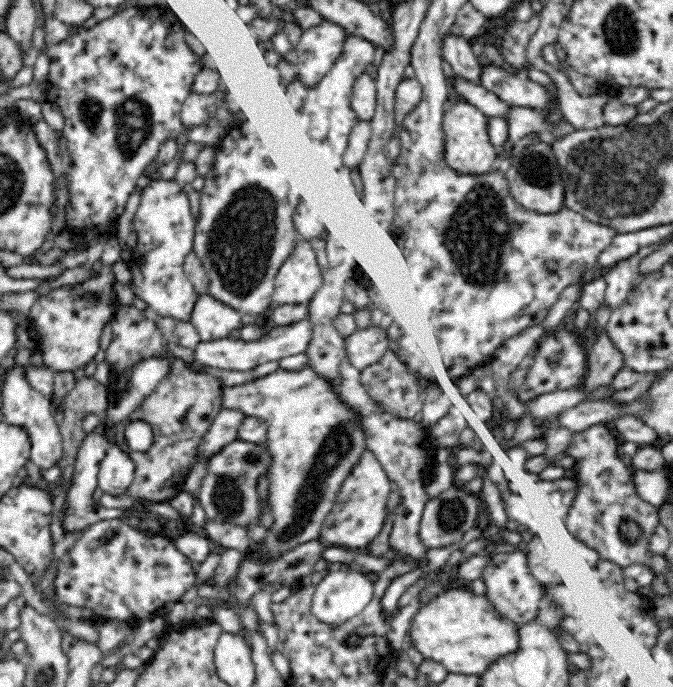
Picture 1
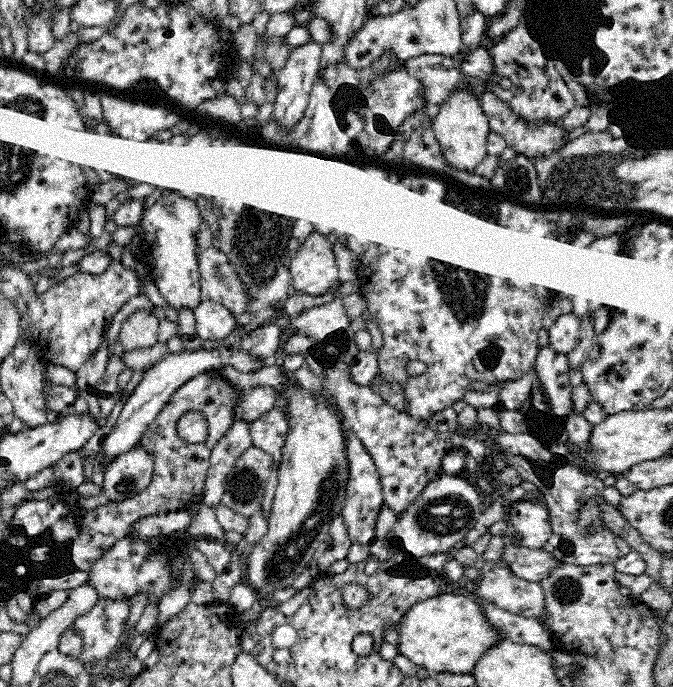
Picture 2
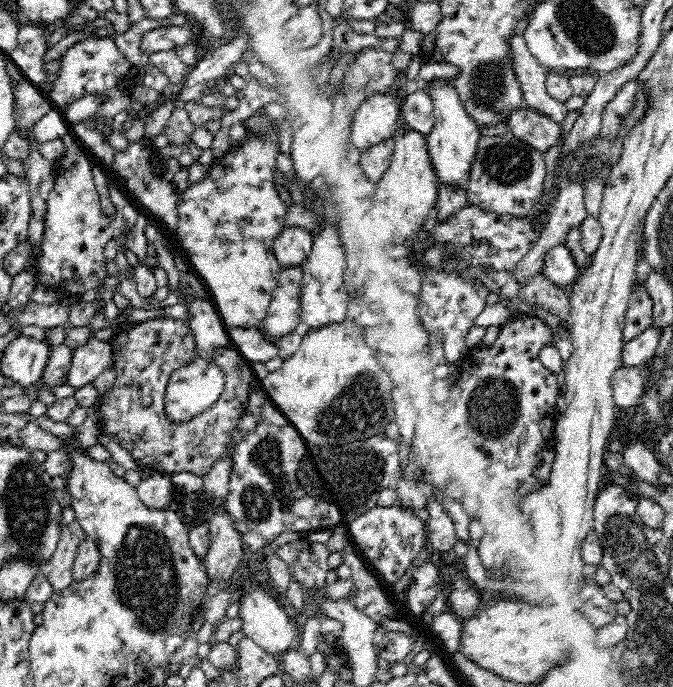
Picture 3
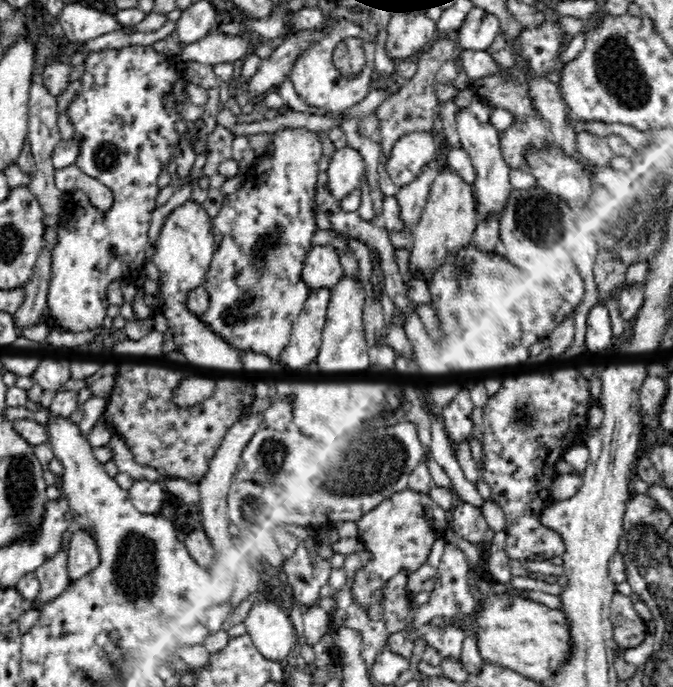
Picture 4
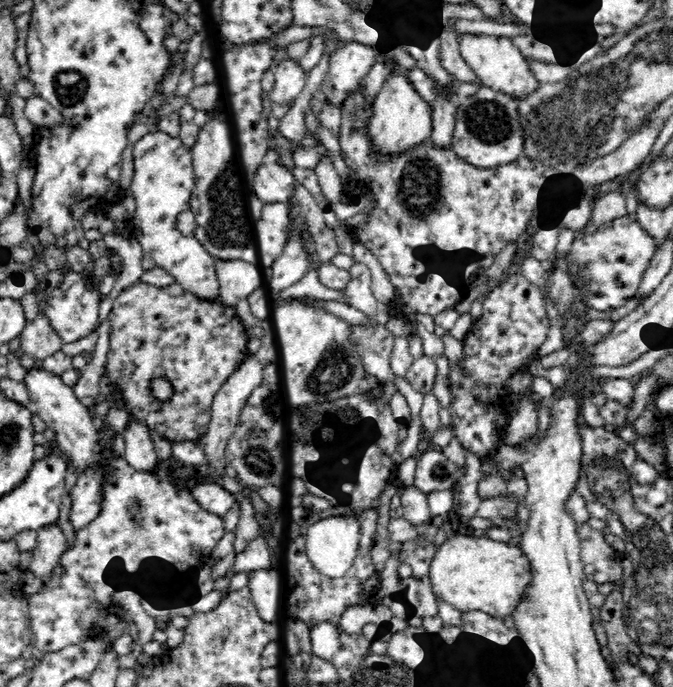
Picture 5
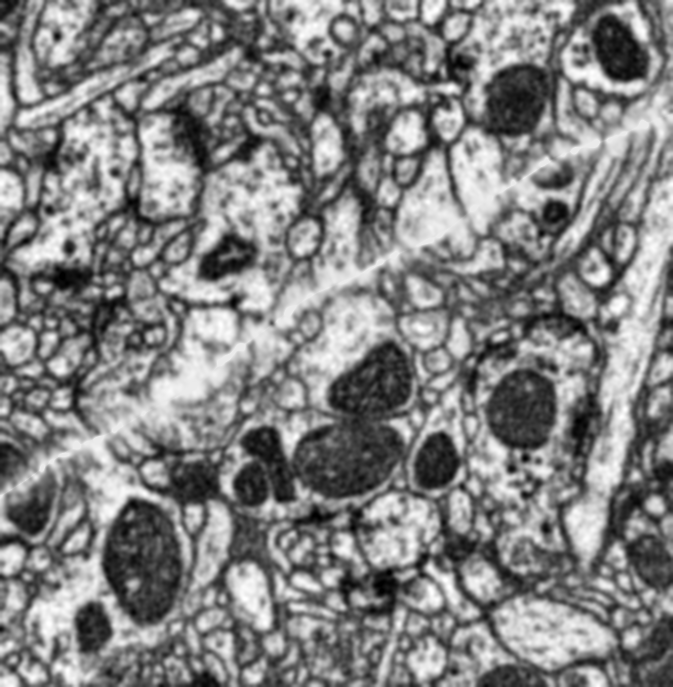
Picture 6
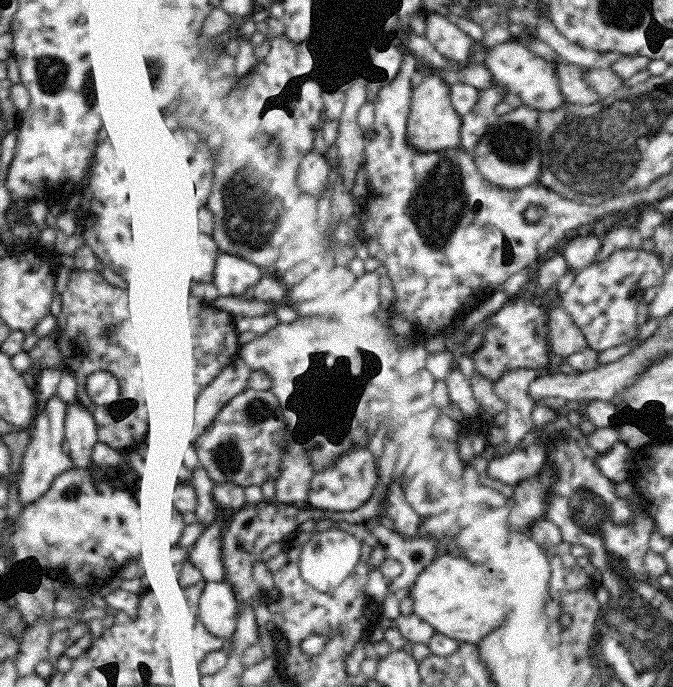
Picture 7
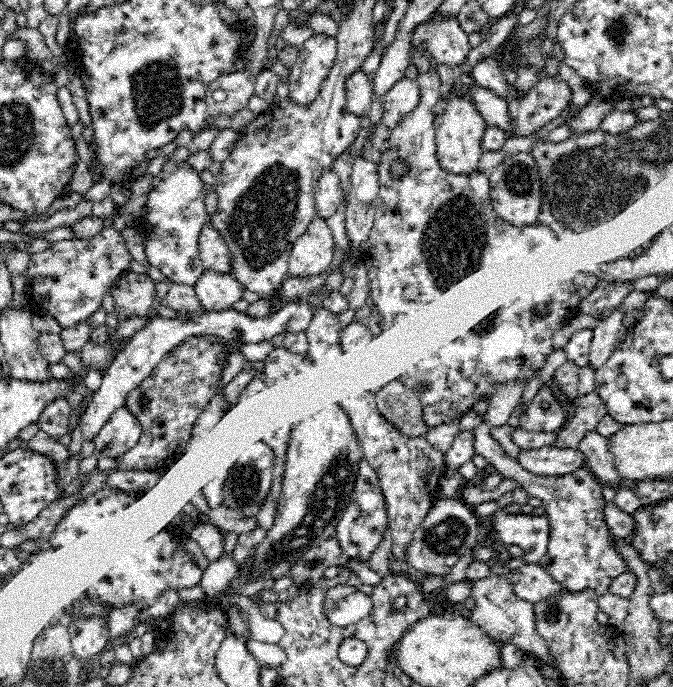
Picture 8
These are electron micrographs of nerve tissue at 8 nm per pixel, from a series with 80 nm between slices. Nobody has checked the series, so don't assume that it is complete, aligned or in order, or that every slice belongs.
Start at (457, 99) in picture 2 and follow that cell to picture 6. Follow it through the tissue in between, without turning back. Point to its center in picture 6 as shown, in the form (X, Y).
(429, 208)

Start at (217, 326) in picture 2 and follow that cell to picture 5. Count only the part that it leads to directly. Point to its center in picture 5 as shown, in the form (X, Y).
(236, 280)

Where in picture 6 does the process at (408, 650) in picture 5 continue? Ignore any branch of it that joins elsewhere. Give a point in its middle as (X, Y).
(428, 661)

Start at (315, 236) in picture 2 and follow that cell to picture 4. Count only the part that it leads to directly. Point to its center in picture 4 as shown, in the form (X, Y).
(306, 335)

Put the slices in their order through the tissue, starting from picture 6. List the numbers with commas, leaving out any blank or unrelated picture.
6, 3, 4, 5, 7, 1, 8, 2

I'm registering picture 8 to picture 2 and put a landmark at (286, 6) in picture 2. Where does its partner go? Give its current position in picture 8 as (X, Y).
(304, 3)

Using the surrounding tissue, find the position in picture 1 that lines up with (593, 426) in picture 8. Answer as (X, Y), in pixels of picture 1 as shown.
(605, 379)

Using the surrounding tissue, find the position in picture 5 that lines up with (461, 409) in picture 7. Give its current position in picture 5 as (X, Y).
(469, 393)

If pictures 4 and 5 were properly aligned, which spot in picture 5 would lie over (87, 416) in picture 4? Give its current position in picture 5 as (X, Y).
(76, 378)

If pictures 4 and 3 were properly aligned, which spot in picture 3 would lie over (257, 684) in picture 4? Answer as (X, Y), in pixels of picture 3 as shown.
(258, 685)

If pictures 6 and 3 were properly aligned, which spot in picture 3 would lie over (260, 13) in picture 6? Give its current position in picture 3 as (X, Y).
(229, 31)

